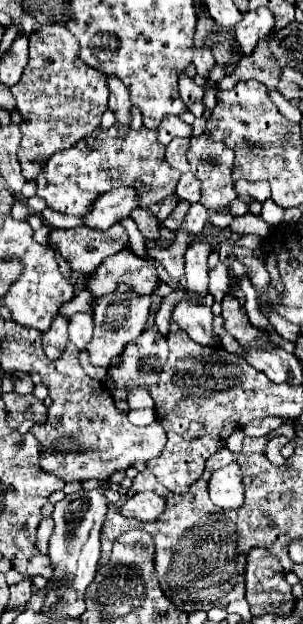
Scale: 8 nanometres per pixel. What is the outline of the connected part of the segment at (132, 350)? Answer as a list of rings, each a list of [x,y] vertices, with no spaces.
[[[152,325],[142,335],[126,345],[120,355],[120,365],[110,369],[116,389],[112,389],[114,401],[126,401],[126,387],[152,387],[158,383],[158,375],[168,359],[168,343],[158,327]]]

